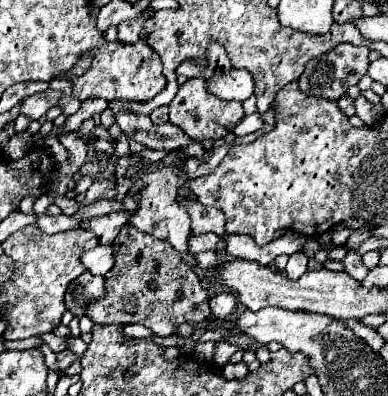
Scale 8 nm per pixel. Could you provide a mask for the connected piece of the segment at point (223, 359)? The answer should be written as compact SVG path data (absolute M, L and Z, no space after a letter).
M218 342L216 344L216 354L214 354L214 362L220 366L220 364L226 364L228 362L228 358L236 352L236 350L240 350L238 346L234 346L234 344L228 344L228 342Z

